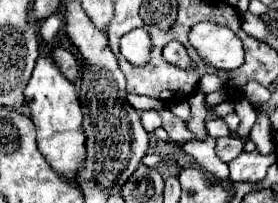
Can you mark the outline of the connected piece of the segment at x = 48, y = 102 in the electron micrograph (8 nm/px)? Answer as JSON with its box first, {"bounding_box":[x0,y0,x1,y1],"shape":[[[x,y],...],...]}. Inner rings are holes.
{"bounding_box":[24,44,84,182],"shape":[[[46,44],[42,48],[42,54],[38,56],[36,68],[32,72],[32,78],[28,80],[28,86],[24,90],[26,104],[30,106],[32,120],[36,126],[36,142],[40,152],[48,158],[50,166],[56,168],[60,174],[76,182],[76,170],[80,168],[80,162],[84,160],[84,130],[82,130],[82,110],[80,110],[80,98],[76,92],[76,86],[64,78],[60,68],[54,62],[52,46]]]}

